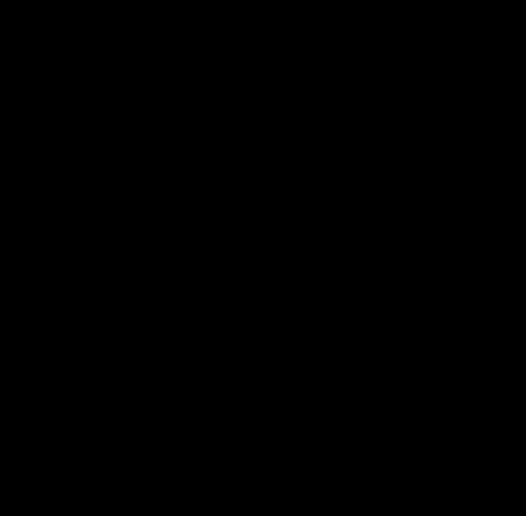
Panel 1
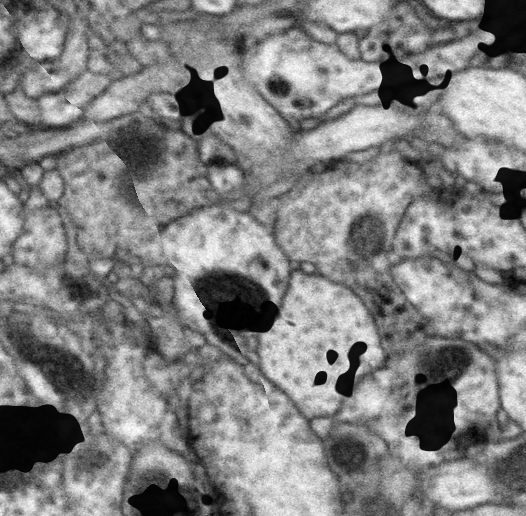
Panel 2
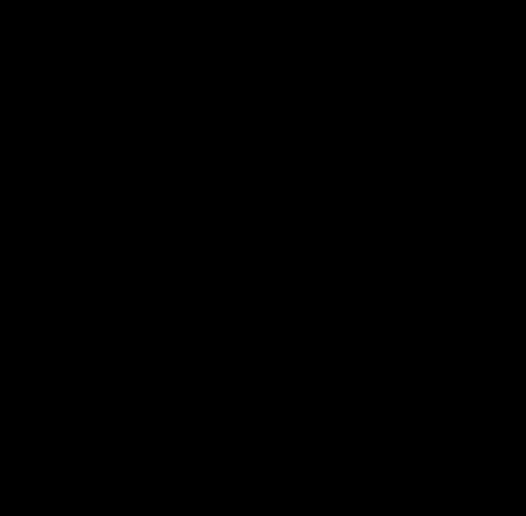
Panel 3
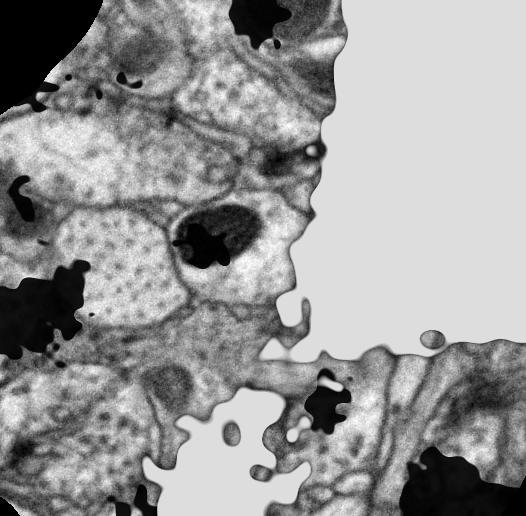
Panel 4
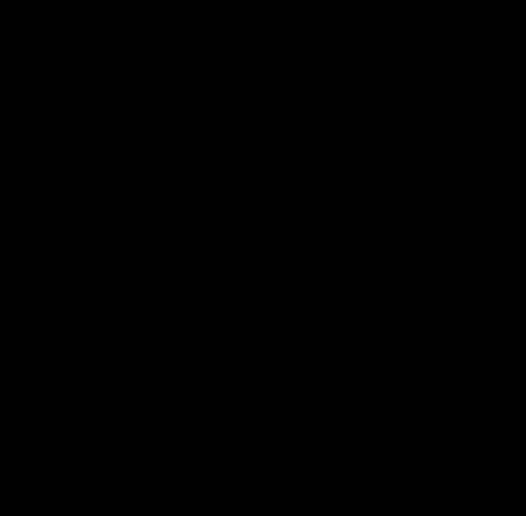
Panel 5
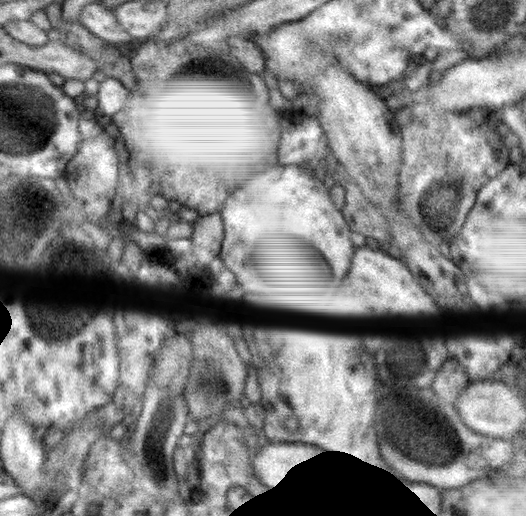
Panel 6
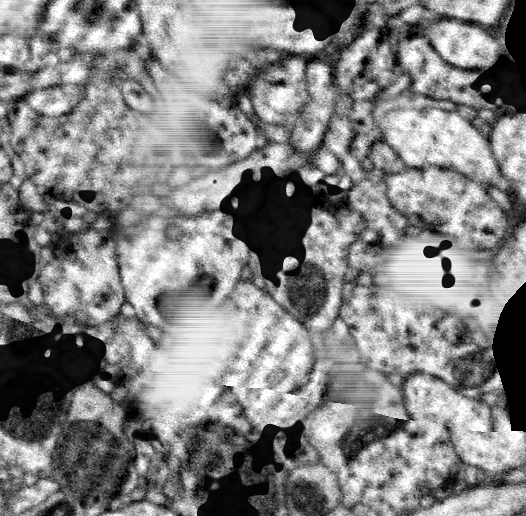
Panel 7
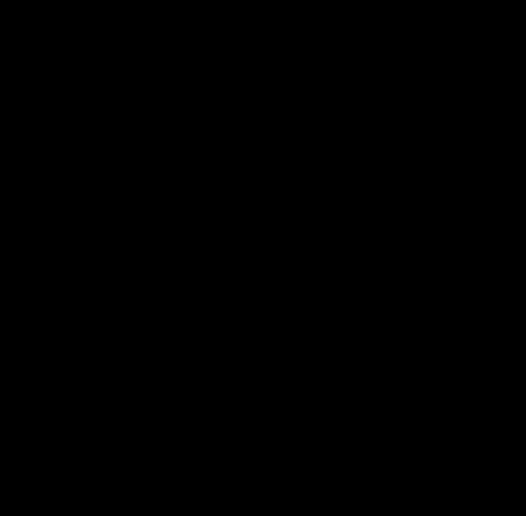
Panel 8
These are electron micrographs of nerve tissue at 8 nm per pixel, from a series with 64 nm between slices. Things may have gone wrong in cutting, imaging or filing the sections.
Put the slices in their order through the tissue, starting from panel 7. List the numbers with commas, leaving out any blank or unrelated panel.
7, 2, 4, 6

